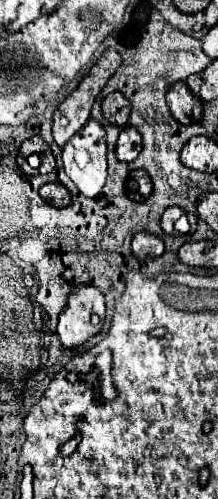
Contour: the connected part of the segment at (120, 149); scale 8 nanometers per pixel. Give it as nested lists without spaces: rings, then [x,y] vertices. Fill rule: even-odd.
[[[125,126],[119,134],[115,156],[119,162],[131,162],[141,150],[141,134],[133,126]]]

